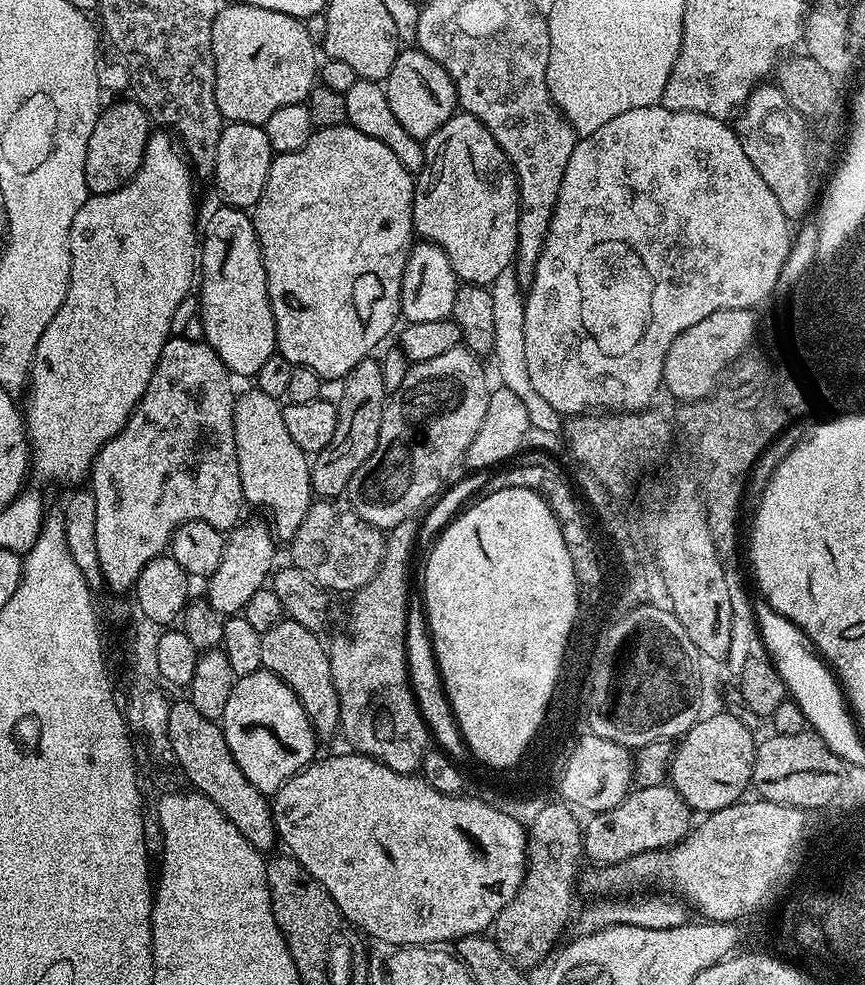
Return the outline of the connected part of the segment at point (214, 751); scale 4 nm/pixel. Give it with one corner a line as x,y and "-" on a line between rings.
181,698
181,700
177,699
169,710
168,734
169,743
173,747
172,753
176,756
175,763
184,771
185,778
192,783
189,785
206,798
210,798
210,802
214,802
214,806
218,806
222,810
222,814
226,814
226,818
230,818
230,822
234,822
234,826
238,826
238,830
244,835
246,842
250,842
250,846
257,848
261,854
271,853
275,849
272,847
277,847
278,837
276,824
272,820
269,797
254,790
254,786
250,786
246,774
242,774
242,770
238,770
238,766
230,754
230,746
226,746
223,727
217,721
202,718
202,714
198,714
198,710
194,710
191,700

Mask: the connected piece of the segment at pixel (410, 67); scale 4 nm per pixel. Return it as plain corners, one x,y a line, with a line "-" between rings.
412,46
410,50
401,51
394,62
394,70
390,70
384,84
384,93
390,102
390,110
398,117
398,122
415,140
426,141
457,111
456,87
450,74
434,58
430,58
419,48

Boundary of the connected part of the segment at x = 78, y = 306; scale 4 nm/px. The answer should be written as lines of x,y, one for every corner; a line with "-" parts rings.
156,130
148,137
146,142
146,154
142,158
142,166
136,171
136,177
129,183
123,184
118,190
114,190
105,196
89,195
88,201
82,206
82,210
78,210
78,214
74,214
74,222
70,226
70,282
66,290
66,298
62,302
62,306
58,310
58,314
54,314
54,318
50,318
50,322
46,326
46,330
42,330
42,338
38,338
38,346
34,350
34,358
32,359
32,370
28,374
28,382
26,385
26,397
28,396
28,409
23,409
22,415
28,433
28,443
30,445
30,464
44,480
57,480
60,484
72,484
70,486
79,485
80,479
87,477
92,471
92,464
96,461
96,455
102,450
102,446
106,446
106,442
110,442
110,438
114,438
126,426
126,422
132,416
132,411
138,406
138,402
142,398
142,394
146,394
146,386
150,386
150,378
154,374
154,370
158,366
158,358
162,354
162,346
166,346
166,342
173,335
172,319
176,316
176,311
184,304
184,299
188,296
188,291
193,291
194,281
198,276
198,220
196,224
196,188
192,185
194,181
194,172
190,167
189,161
182,155
181,149
178,147
177,141
173,139
167,131

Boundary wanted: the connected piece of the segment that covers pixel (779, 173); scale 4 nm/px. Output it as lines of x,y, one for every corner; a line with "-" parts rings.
765,82
748,95
748,101
739,109
734,131
738,142
742,142
742,150
746,150
746,158
750,158
754,170
762,174
762,182
770,186
770,194
778,198
782,214
786,214
790,222
804,220
814,204
814,185
809,181
811,158
808,157
807,146
810,128
802,114
786,100
775,83

